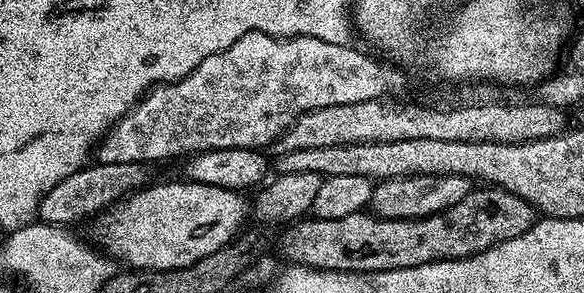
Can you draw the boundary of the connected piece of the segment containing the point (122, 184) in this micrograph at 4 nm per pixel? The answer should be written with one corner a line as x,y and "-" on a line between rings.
96,161
95,166
84,164
77,172
65,176
60,182
46,187
42,192
43,199
39,202
40,223
51,228
71,228
74,222
82,218
98,215
107,209
108,206
126,199
148,185
148,167
142,162
130,162
129,164
105,164

